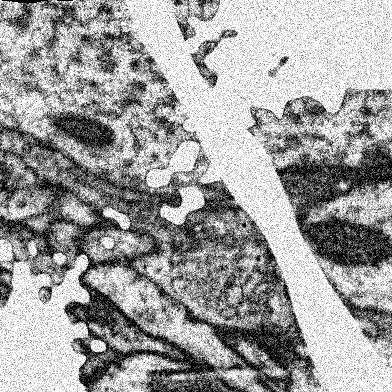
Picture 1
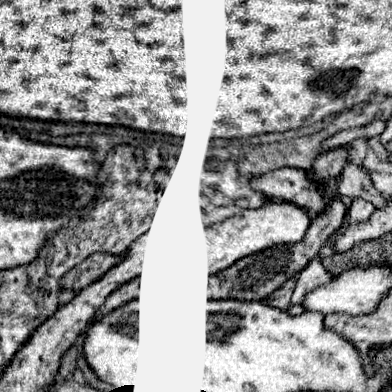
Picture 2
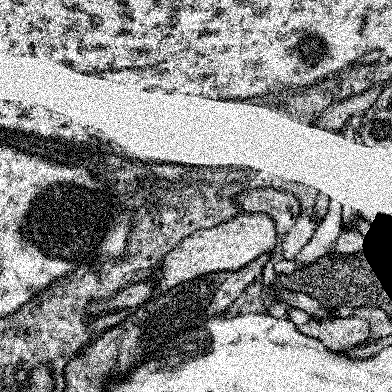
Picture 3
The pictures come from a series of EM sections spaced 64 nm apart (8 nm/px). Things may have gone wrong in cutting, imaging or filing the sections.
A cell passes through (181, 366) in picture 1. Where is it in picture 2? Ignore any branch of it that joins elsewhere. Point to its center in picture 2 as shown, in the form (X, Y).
(247, 354)

